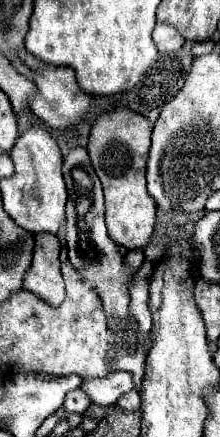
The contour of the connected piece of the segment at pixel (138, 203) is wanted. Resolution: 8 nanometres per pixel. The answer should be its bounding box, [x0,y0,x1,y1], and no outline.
[88,108,156,250]

